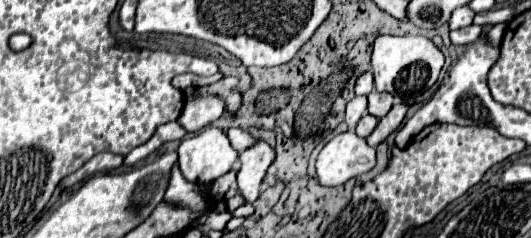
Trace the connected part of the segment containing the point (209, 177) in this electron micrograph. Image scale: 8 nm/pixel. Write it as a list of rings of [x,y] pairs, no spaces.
[[[213,126],[185,138],[177,152],[183,178],[195,184],[215,182],[227,174],[237,160],[237,152],[231,148],[227,134]]]

